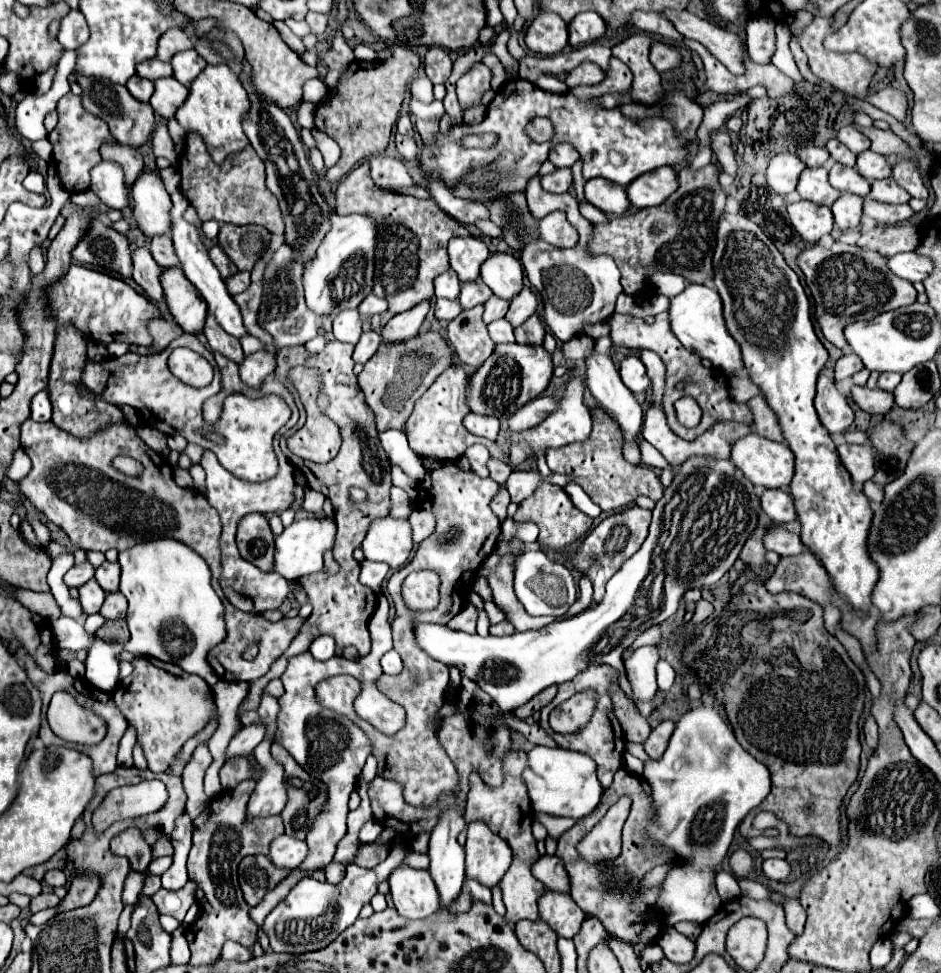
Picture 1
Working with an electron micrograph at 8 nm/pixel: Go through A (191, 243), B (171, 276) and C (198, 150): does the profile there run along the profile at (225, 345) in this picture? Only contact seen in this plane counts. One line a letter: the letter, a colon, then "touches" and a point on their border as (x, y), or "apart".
A: touches (222, 328)
B: touches (204, 323)
C: apart

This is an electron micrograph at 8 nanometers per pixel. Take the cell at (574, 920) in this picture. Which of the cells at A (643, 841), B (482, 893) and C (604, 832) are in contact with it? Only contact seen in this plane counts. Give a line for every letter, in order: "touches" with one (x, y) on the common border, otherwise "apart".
A: touches (577, 904)
B: apart
C: apart

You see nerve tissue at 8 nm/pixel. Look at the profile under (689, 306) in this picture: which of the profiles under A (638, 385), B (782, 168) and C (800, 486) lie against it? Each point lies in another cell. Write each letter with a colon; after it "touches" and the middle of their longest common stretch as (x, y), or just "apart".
A: apart
B: apart
C: touches (728, 331)

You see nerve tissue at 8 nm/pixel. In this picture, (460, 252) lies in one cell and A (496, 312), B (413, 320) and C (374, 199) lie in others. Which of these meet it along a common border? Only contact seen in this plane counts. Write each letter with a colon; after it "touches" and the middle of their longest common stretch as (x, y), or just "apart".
A: apart
B: apart
C: touches (447, 246)

